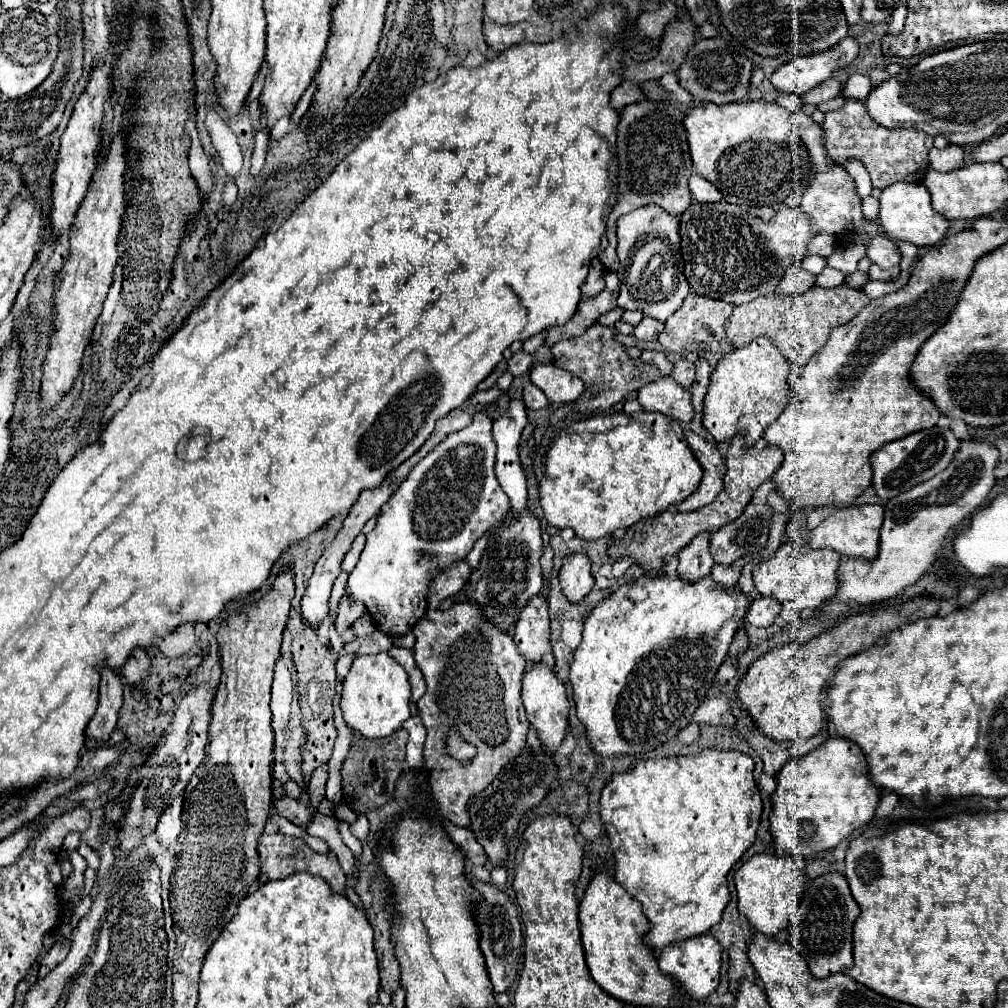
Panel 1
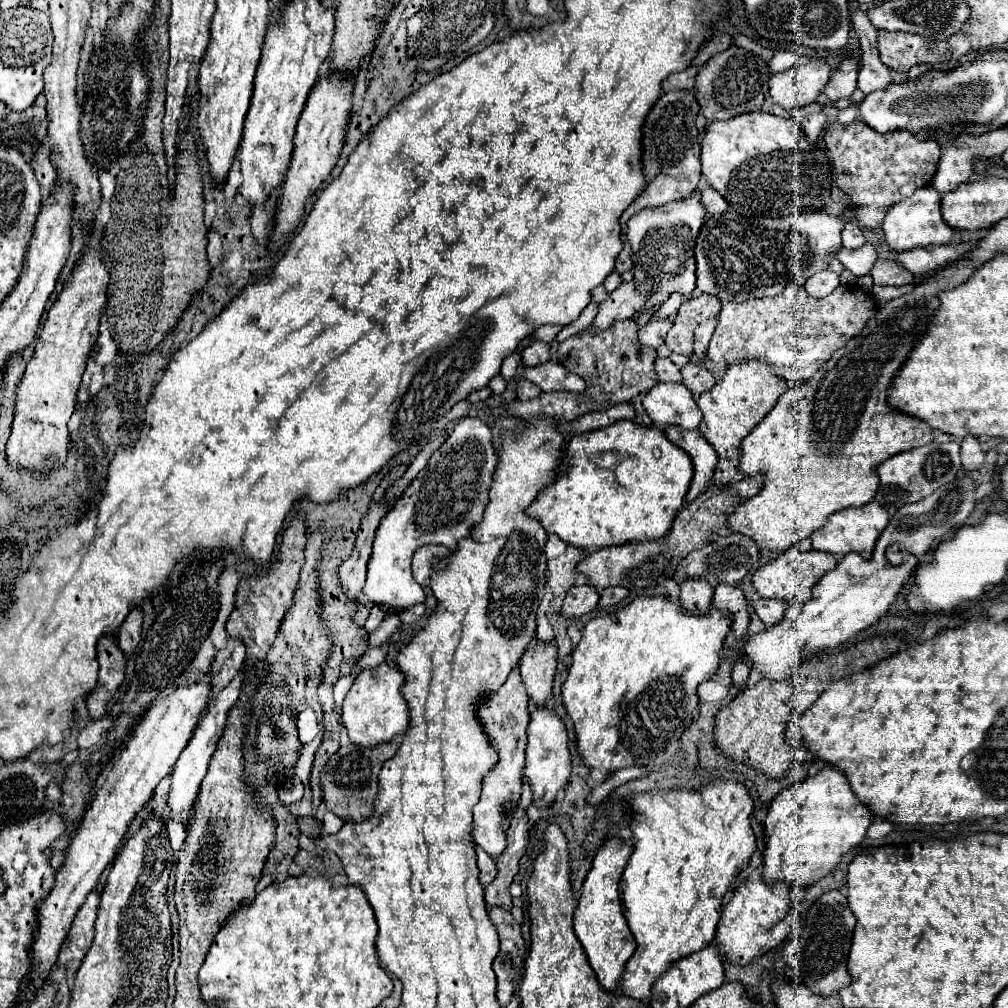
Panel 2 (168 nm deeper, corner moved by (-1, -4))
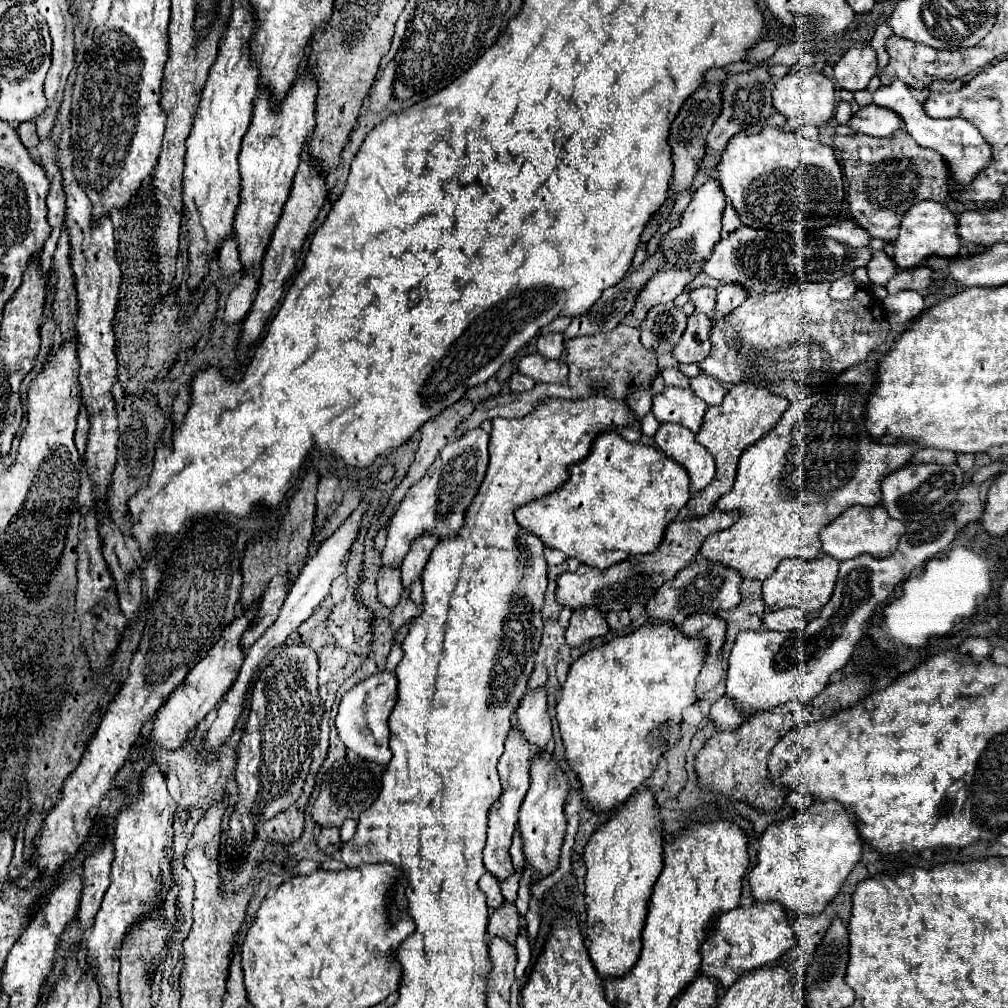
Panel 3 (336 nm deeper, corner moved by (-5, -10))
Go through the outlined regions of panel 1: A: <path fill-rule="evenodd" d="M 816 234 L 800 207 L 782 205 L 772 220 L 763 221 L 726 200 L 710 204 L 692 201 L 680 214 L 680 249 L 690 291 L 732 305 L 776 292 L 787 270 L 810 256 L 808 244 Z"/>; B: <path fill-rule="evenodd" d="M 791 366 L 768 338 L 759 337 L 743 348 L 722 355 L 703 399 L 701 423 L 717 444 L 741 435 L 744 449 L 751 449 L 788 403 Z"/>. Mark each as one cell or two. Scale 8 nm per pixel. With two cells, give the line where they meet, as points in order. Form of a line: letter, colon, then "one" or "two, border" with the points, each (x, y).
A: one
B: one

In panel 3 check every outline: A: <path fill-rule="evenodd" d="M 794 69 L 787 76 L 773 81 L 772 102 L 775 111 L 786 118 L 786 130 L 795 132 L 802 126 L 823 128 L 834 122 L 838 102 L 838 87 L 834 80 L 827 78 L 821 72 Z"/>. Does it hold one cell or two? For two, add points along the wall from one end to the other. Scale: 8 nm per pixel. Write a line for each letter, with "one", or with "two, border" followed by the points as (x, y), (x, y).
A: one

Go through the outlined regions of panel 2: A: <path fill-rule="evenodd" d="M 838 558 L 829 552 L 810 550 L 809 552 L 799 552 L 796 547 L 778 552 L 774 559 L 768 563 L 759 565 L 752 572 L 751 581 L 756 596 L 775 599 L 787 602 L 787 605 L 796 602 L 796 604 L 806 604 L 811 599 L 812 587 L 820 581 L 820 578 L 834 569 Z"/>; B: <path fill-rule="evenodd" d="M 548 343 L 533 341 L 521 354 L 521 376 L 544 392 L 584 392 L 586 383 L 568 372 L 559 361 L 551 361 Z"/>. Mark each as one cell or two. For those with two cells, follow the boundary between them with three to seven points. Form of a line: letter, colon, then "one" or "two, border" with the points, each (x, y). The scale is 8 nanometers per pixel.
A: one
B: two, border (550, 361), (536, 365), (522, 368)

